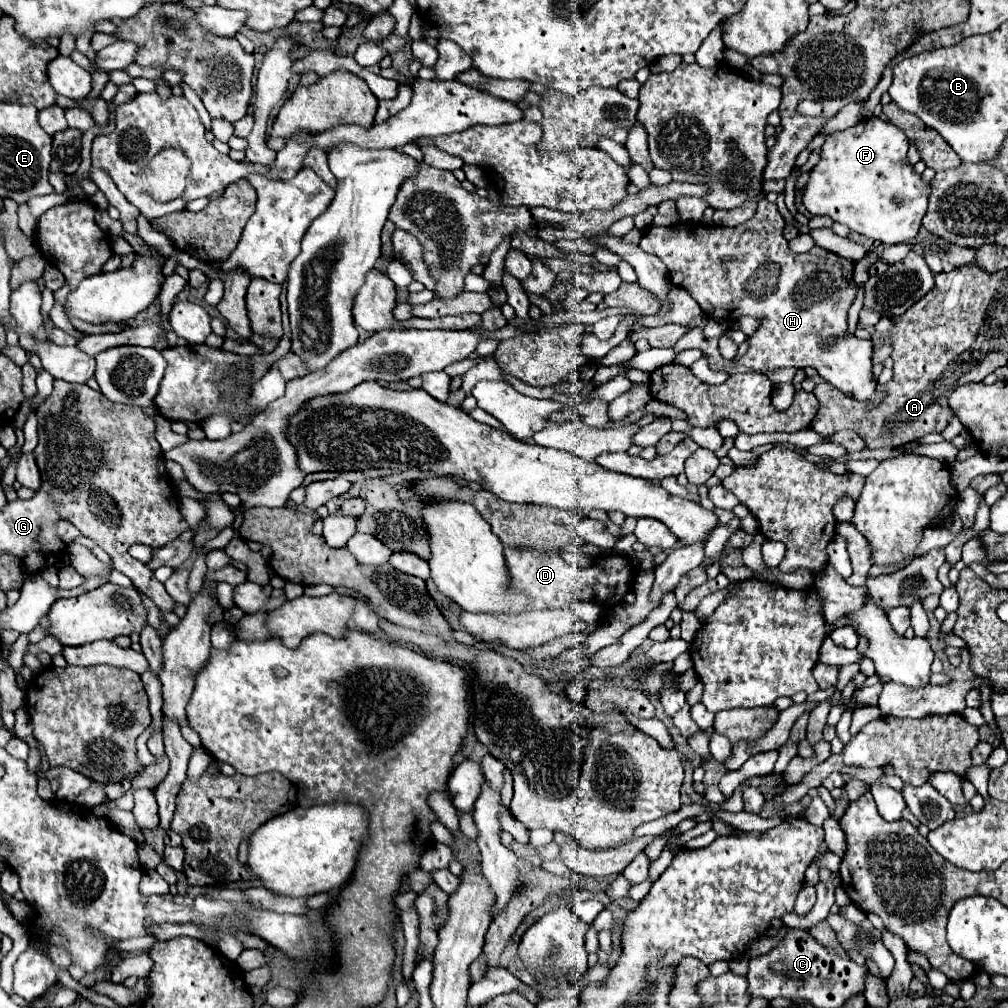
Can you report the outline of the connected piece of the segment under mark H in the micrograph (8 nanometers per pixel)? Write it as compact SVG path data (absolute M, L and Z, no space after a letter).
M761 200L755 216L745 224L729 228L695 222L695 229L690 232L687 232L687 224L685 227L650 227L647 233L641 236L639 246L645 252L661 258L661 262L669 270L671 284L685 288L709 318L729 320L739 316L753 316L759 320L759 328L747 338L749 350L745 356L735 360L737 364L749 366L755 372L767 372L787 366L811 366L819 372L821 378L825 378L841 392L851 392L861 402L867 400L879 404L883 400L883 394L875 390L877 384L873 382L871 374L873 344L871 340L855 338L847 330L847 310L857 294L853 284L853 262L817 246L805 254L793 254L787 246L787 240L783 238L783 226L785 220L779 214L777 206L767 200Z

